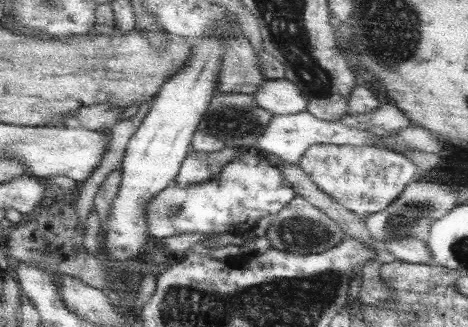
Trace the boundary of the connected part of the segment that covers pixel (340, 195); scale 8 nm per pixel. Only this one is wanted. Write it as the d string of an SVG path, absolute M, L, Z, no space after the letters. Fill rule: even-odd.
M316 144L302 156L299 165L323 192L363 219L385 210L397 201L407 185L418 177L420 171L420 168L401 151L378 145Z

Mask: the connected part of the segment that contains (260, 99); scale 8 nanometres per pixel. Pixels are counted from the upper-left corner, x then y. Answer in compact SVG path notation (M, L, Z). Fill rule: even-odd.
M287 78L268 80L253 96L260 107L274 115L299 114L308 110L305 94Z

